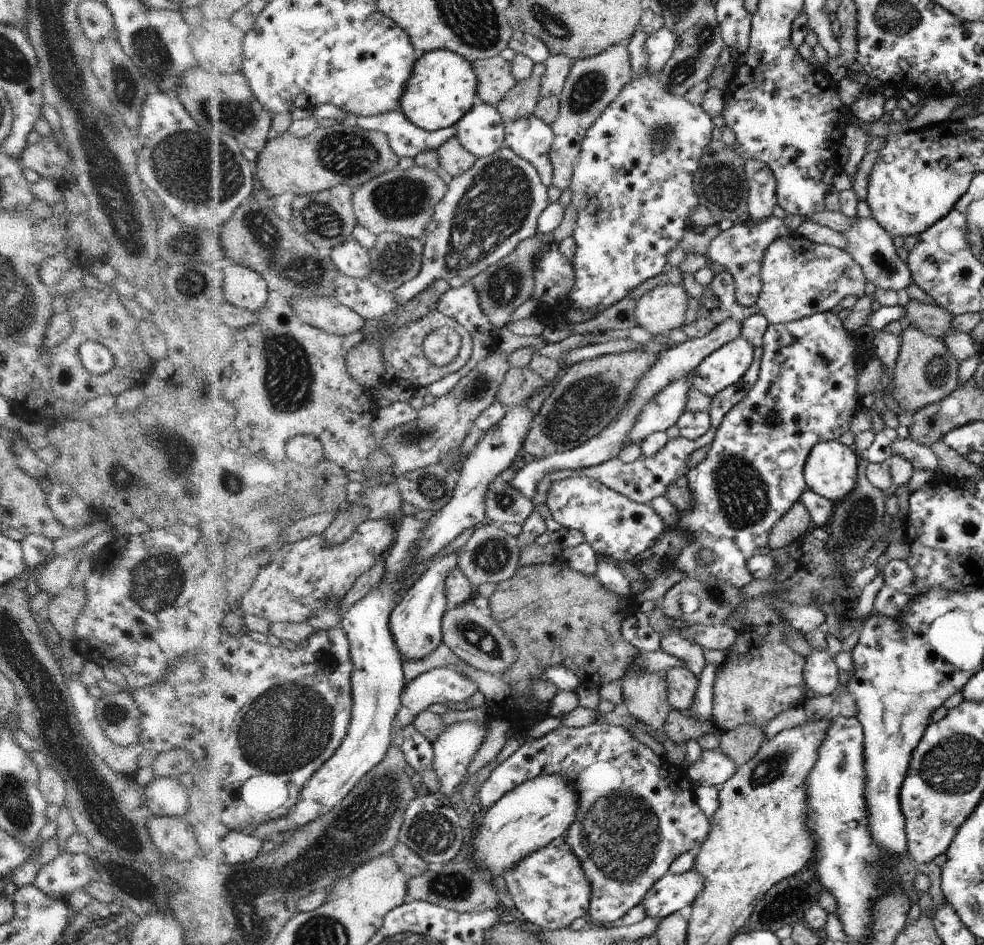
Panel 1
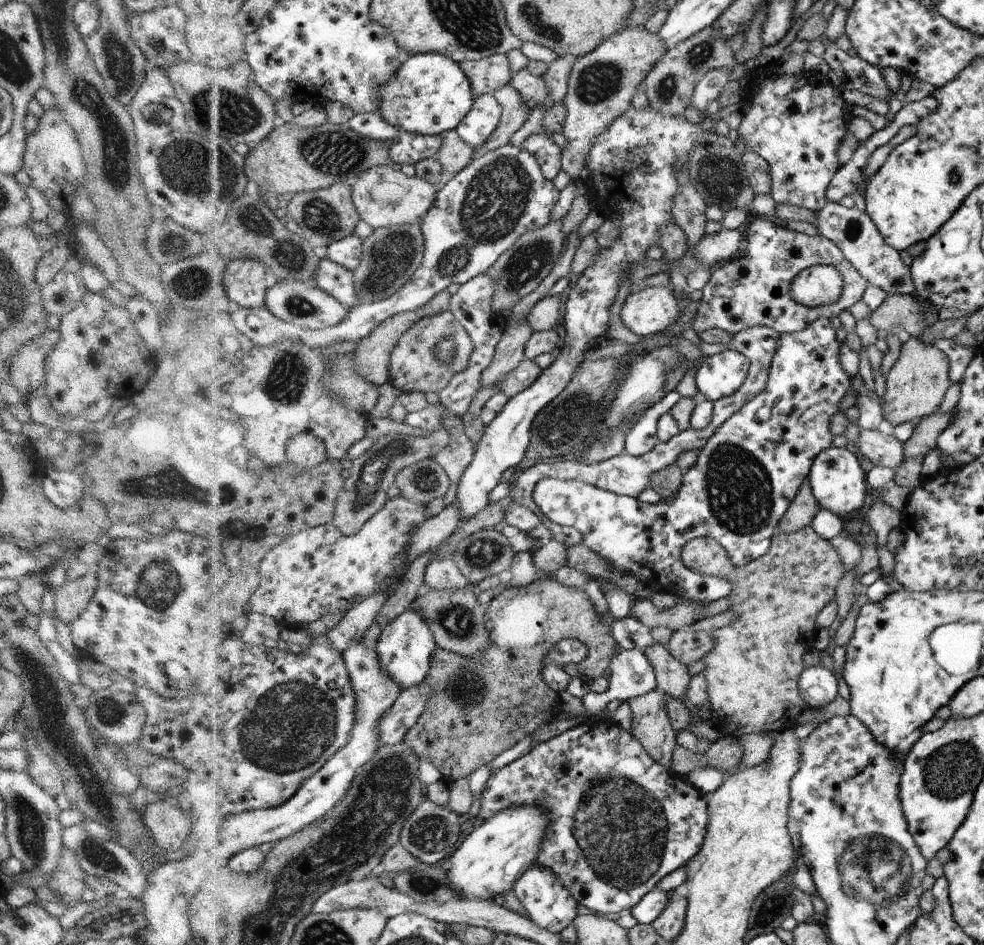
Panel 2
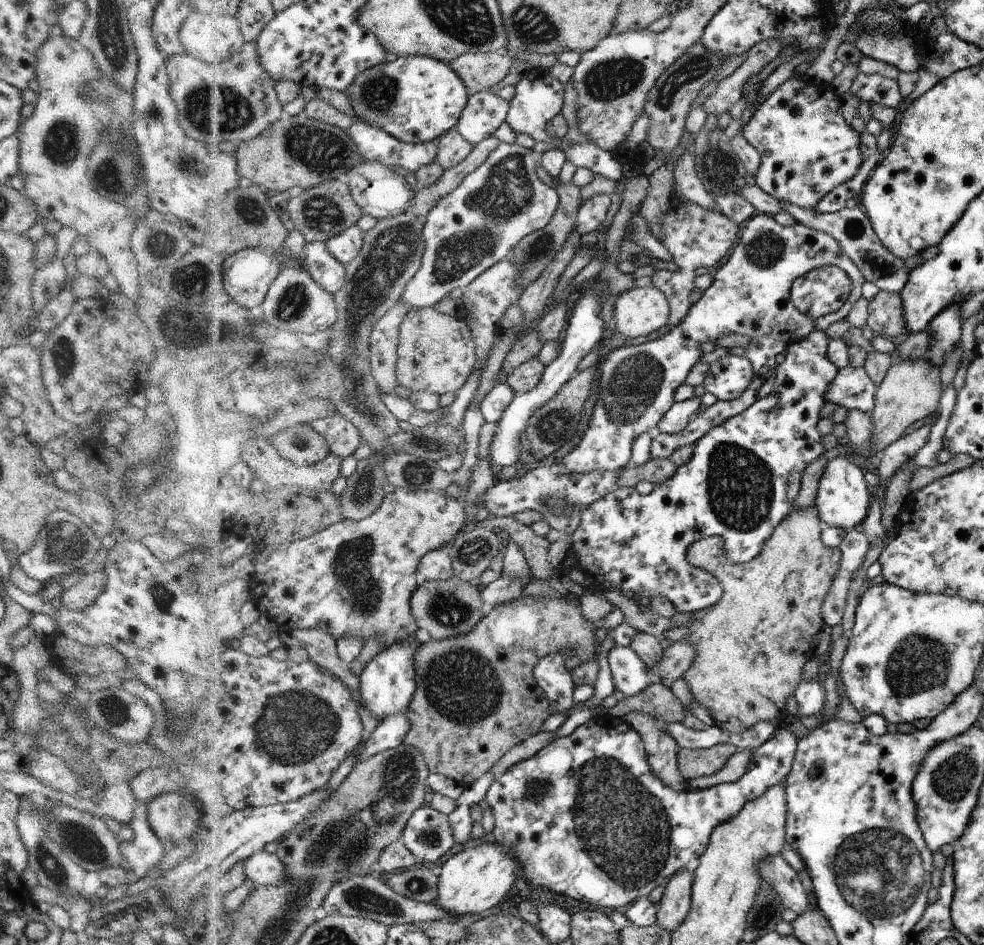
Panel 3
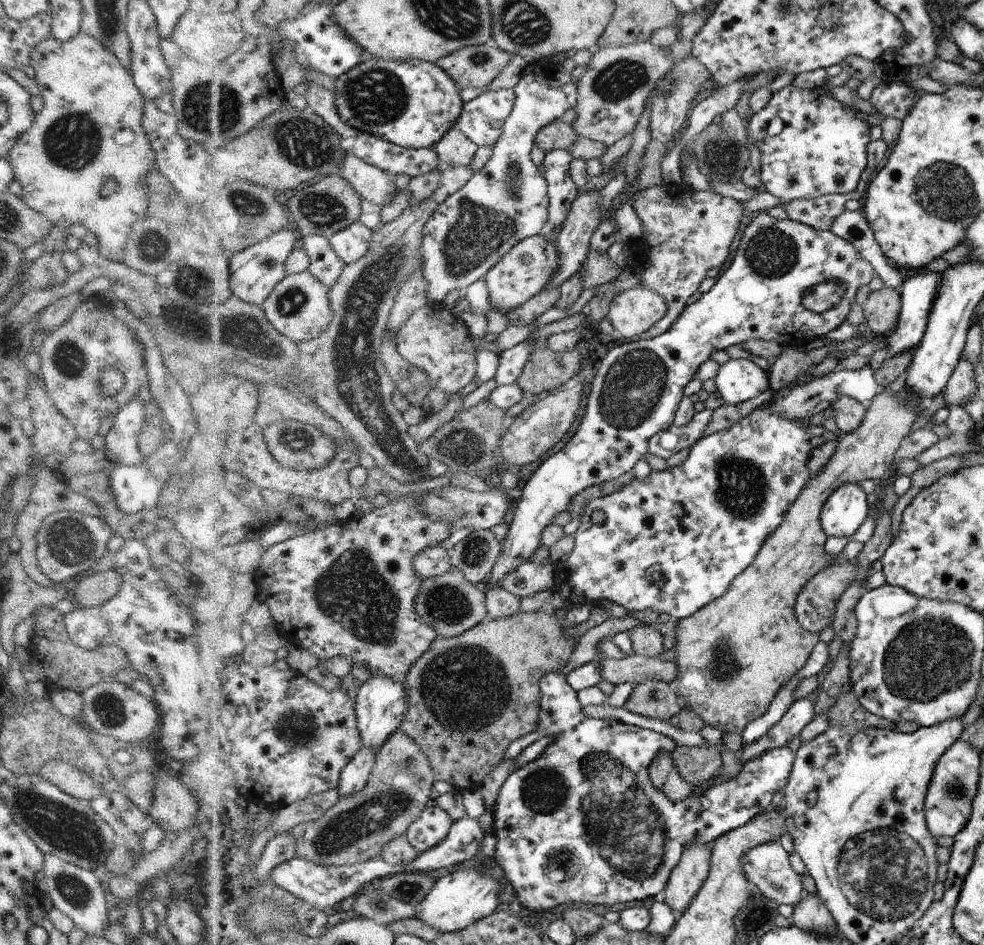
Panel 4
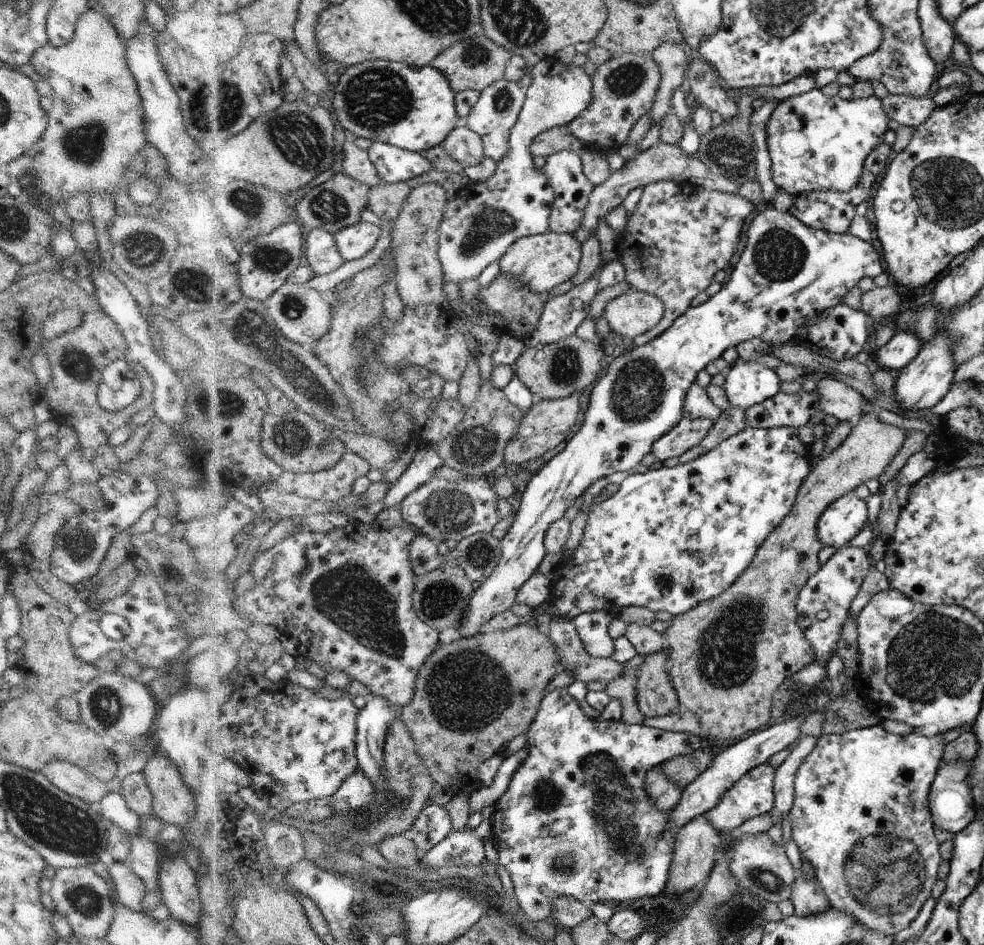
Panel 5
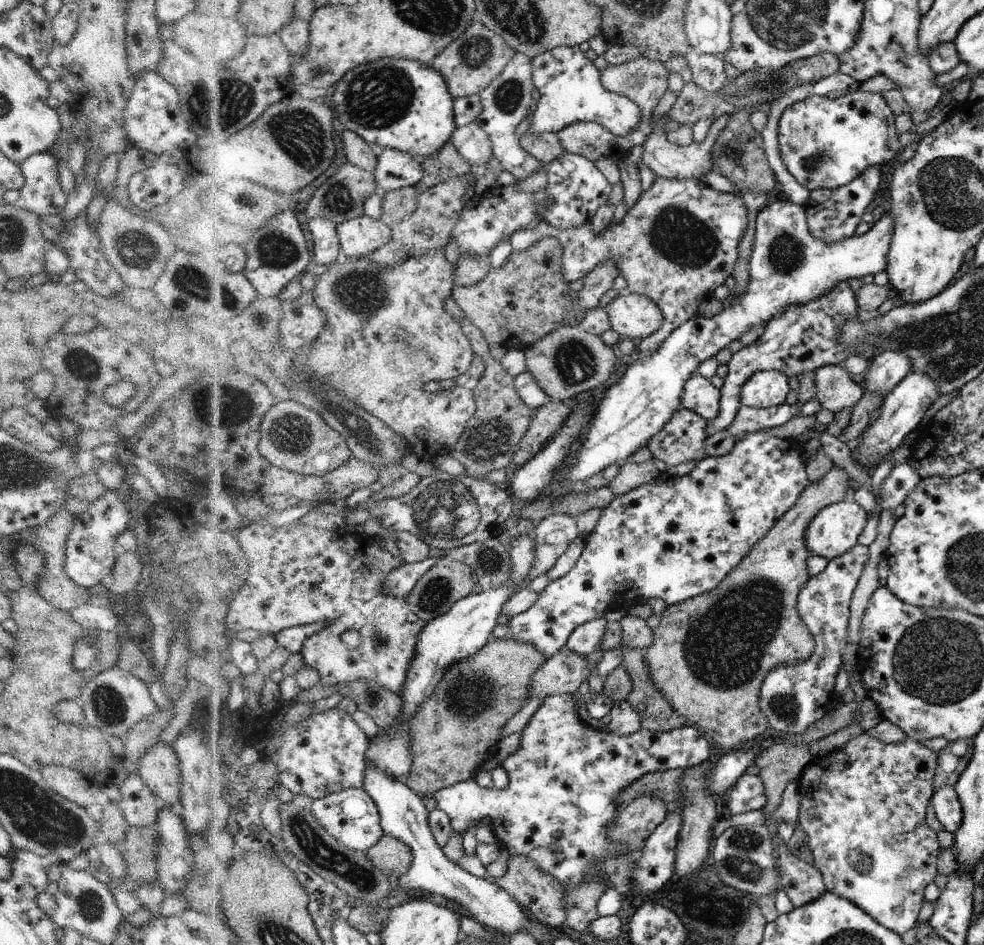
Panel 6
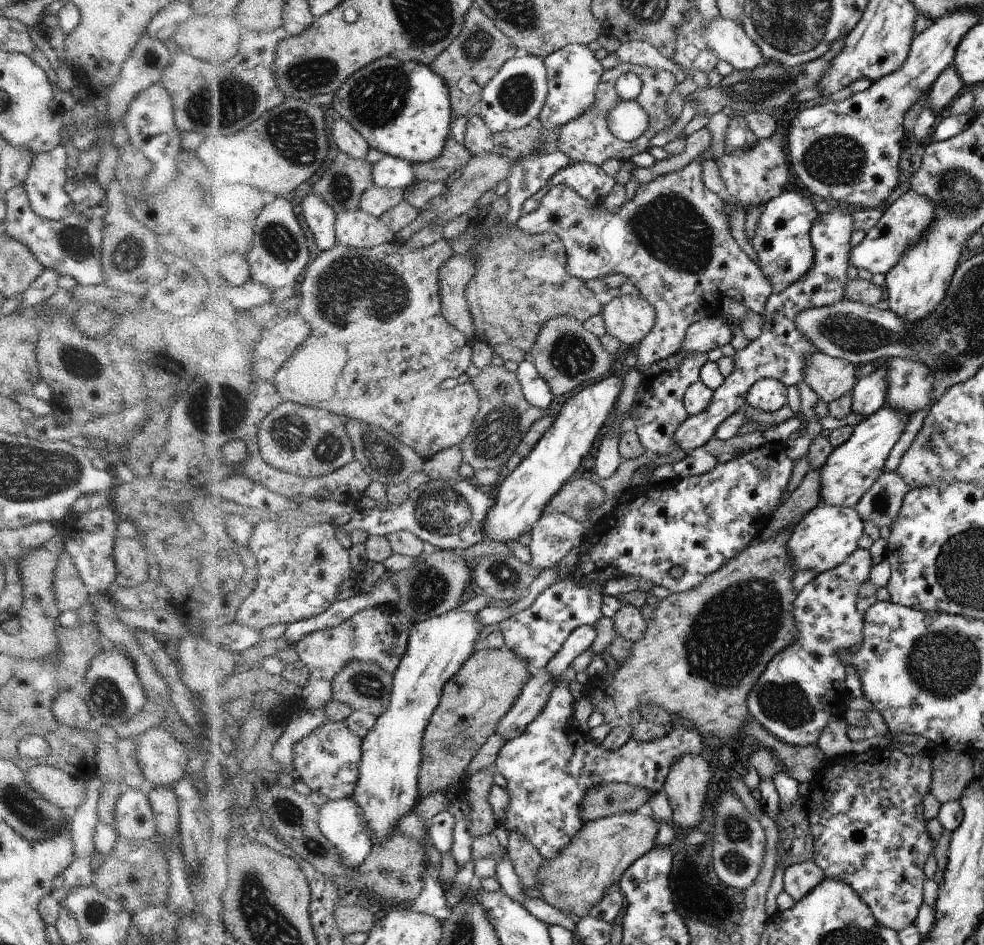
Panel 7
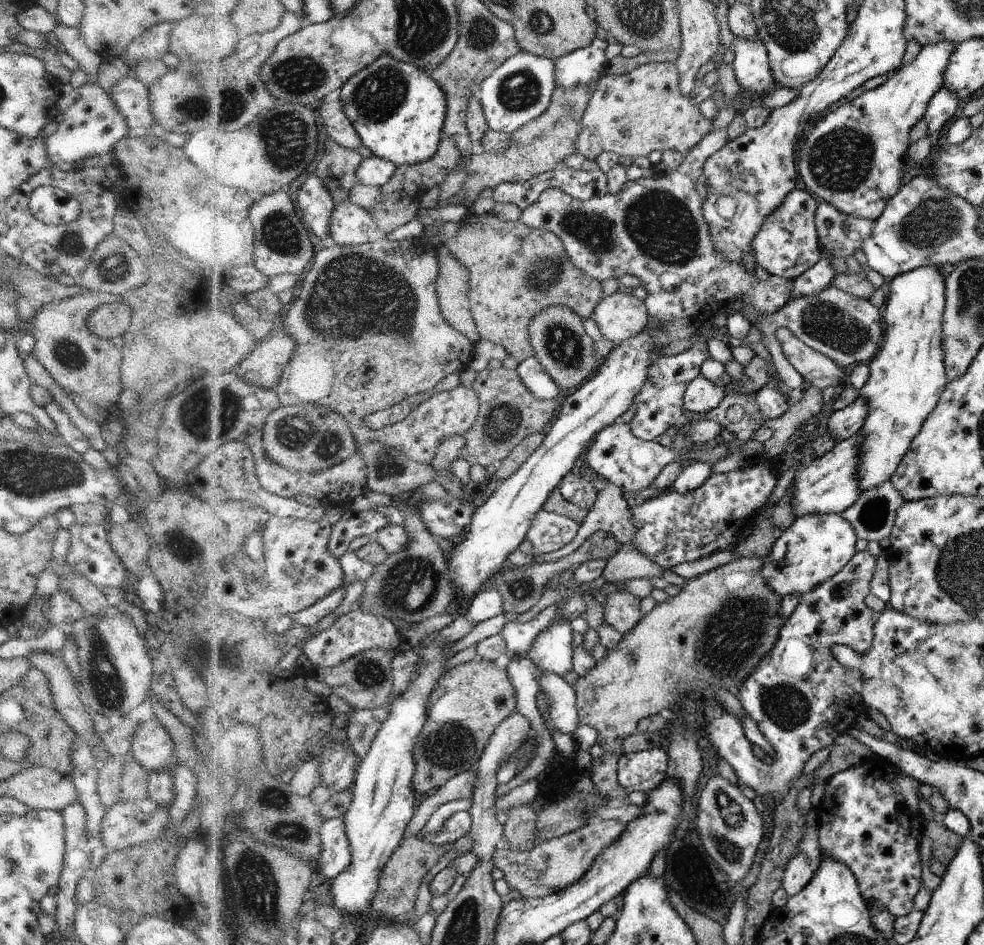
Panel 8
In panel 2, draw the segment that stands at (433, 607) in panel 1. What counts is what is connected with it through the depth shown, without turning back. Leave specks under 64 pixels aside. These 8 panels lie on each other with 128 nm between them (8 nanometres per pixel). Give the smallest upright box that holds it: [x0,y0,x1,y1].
[377,604,438,691]

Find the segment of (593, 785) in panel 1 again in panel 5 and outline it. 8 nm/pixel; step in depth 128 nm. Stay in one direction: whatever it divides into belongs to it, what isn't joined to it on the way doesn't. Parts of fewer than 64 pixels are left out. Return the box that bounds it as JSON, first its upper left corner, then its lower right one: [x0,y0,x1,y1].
[492,688,776,922]

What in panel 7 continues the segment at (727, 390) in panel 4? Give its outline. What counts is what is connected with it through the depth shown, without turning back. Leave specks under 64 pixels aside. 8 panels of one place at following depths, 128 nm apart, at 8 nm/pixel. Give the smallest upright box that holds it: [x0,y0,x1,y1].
[746,379,787,412]

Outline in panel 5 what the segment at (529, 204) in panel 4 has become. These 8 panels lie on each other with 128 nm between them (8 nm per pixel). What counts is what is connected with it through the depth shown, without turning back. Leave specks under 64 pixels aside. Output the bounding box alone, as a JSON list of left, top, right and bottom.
[439,57,593,285]

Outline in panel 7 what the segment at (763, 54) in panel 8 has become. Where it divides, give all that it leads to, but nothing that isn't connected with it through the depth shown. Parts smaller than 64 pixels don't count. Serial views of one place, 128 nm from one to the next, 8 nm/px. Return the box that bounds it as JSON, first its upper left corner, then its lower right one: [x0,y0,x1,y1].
[704,15,767,72]

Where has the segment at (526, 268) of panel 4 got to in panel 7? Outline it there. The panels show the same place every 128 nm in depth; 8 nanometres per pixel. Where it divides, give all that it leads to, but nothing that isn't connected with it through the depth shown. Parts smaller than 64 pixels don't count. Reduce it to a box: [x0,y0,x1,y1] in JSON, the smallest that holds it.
[517,157,773,370]

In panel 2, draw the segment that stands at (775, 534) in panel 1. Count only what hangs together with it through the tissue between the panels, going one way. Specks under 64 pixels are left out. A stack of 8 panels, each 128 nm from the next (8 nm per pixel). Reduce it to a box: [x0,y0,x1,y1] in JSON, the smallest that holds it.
[777,479,819,534]

